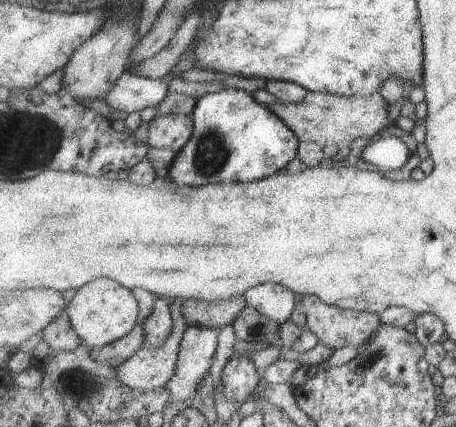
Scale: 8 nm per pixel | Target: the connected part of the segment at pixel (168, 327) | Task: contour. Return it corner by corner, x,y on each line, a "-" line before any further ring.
159,297
154,312
143,322
147,332
146,347
164,346
173,335
176,321
172,312
172,301
166,297

